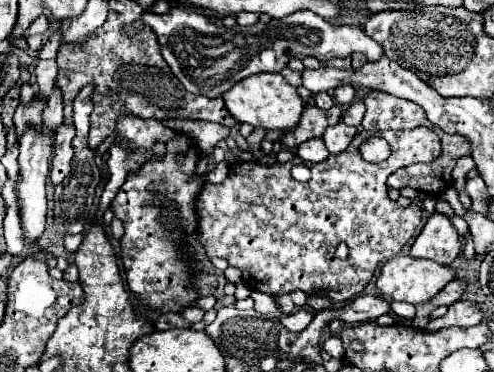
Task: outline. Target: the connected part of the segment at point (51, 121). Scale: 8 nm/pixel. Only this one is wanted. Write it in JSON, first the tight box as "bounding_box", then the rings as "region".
{"bounding_box":[42,83,64,131],"region":[[[54,83],[54,91],[52,91],[50,99],[48,99],[48,107],[42,113],[42,119],[44,119],[46,131],[56,131],[56,127],[64,119],[64,113],[62,113],[62,91],[60,91],[60,87],[56,83]]]}

